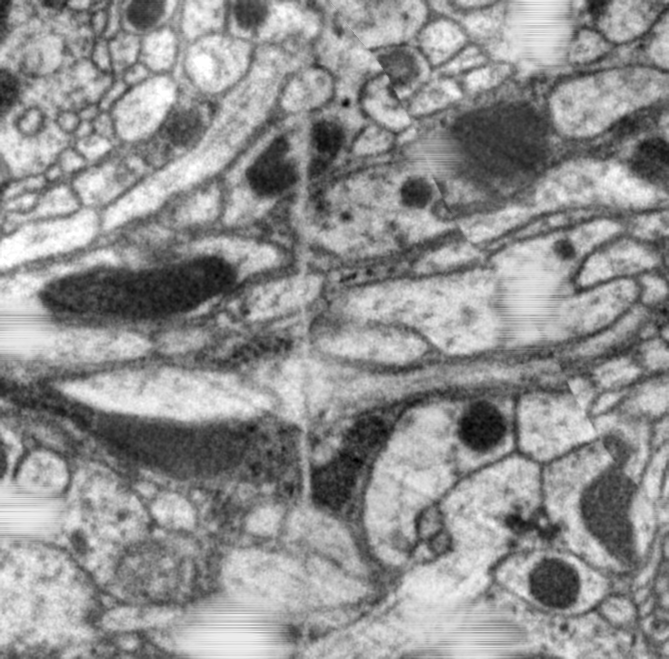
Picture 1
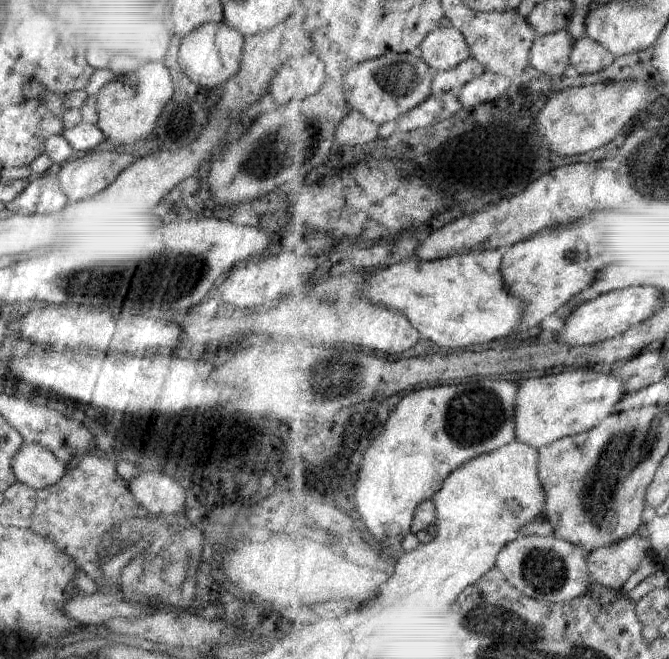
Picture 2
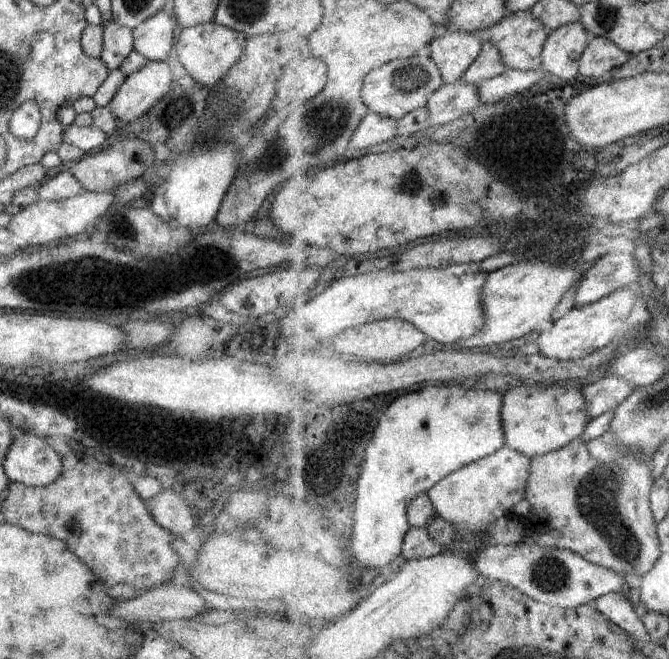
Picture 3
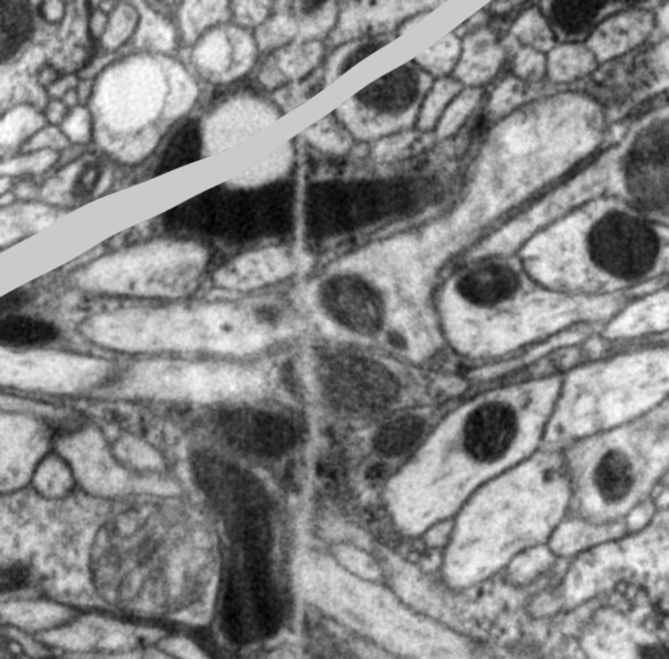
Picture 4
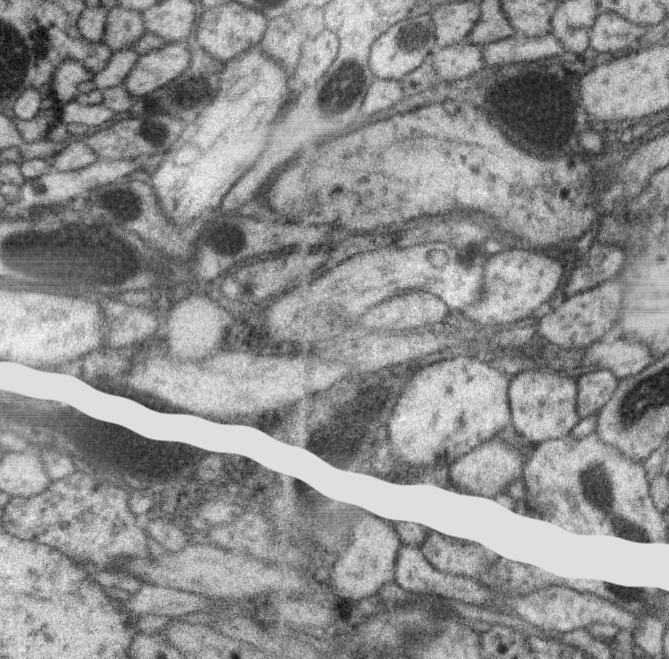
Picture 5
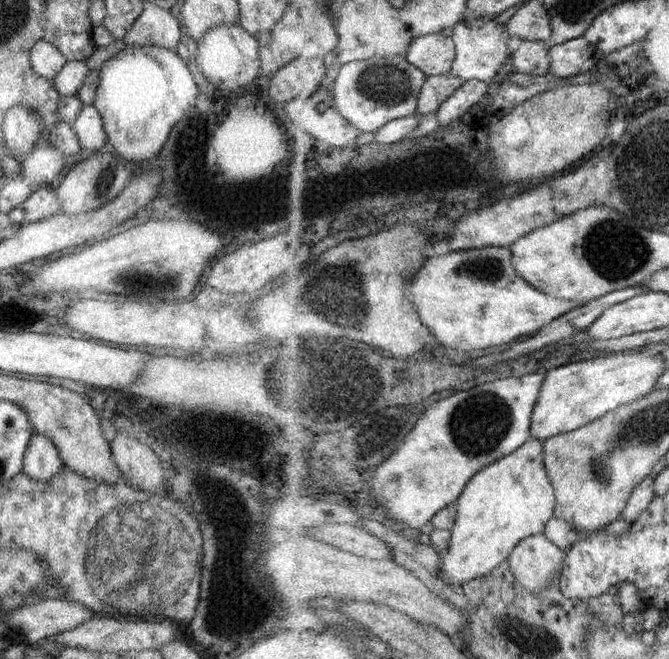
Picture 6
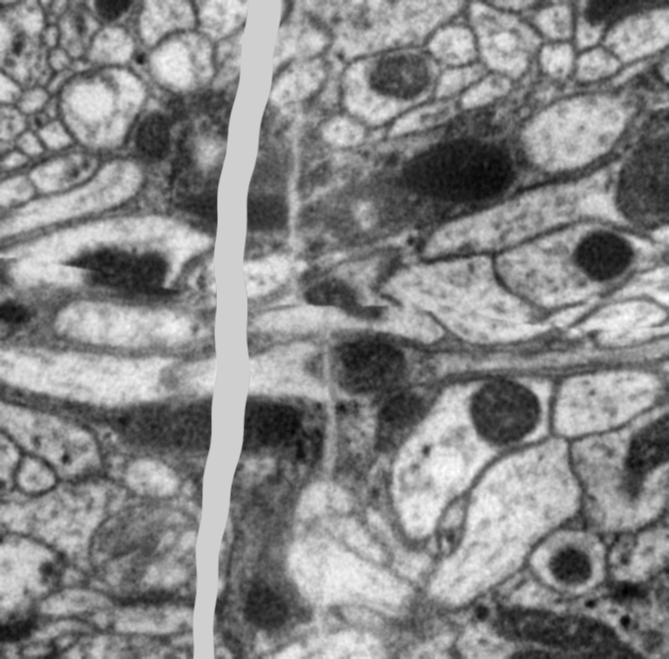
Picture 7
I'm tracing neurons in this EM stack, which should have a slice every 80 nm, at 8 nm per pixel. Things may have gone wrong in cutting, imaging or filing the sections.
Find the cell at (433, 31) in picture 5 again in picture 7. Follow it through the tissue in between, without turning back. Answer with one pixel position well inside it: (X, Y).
(383, 87)

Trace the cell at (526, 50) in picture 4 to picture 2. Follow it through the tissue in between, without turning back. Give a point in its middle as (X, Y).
(551, 54)

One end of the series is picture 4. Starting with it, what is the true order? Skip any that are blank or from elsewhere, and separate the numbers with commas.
4, 6, 7, 2, 1, 3, 5

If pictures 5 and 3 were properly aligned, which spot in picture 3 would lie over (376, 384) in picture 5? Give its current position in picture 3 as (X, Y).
(354, 411)

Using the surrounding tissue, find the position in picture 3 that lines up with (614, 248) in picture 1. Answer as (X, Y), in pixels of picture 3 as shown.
(621, 258)

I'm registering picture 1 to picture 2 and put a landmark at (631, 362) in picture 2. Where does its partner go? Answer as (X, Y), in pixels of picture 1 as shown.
(624, 352)

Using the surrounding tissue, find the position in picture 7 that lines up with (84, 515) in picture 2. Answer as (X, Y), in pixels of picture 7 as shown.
(82, 517)

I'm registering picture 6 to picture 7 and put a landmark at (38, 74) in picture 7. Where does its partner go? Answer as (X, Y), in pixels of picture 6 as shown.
(86, 51)

